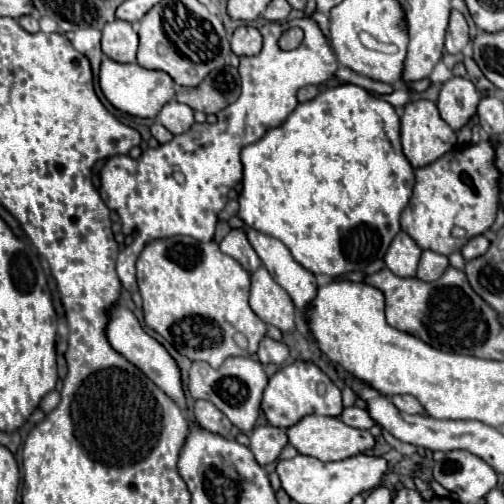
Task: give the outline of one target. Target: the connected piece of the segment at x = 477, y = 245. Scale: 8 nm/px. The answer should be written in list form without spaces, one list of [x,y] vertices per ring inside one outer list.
[[[477,235],[477,237],[469,239],[469,243],[461,249],[461,255],[463,255],[465,261],[469,261],[469,259],[475,259],[475,257],[481,257],[487,251],[487,247],[489,247],[487,237],[485,235]]]

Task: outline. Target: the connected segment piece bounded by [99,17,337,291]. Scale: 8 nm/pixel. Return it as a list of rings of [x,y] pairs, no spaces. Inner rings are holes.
[[[303,17],[303,19],[293,19],[287,23],[265,23],[261,27],[261,35],[263,35],[261,53],[253,55],[253,57],[241,57],[241,65],[239,65],[241,95],[239,95],[239,99],[235,103],[227,105],[217,115],[215,125],[195,123],[187,133],[175,135],[169,143],[165,143],[157,149],[143,151],[139,159],[131,159],[129,155],[115,155],[101,169],[101,191],[99,191],[101,199],[105,201],[105,205],[109,209],[119,213],[121,225],[125,231],[129,231],[129,233],[137,231],[137,237],[133,239],[133,243],[127,245],[117,257],[117,275],[127,291],[133,291],[137,287],[135,261],[147,243],[157,241],[157,239],[175,237],[175,235],[189,235],[197,241],[211,241],[213,239],[219,211],[227,203],[227,193],[233,185],[241,183],[241,177],[243,177],[243,165],[239,159],[241,149],[249,143],[259,141],[267,129],[277,127],[285,121],[285,117],[297,107],[295,95],[301,87],[321,85],[321,83],[333,79],[333,73],[337,71],[337,59],[333,55],[333,49],[329,47],[329,41],[323,37],[323,33],[315,21]],[[289,27],[301,27],[305,37],[297,49],[283,51],[277,41]]]

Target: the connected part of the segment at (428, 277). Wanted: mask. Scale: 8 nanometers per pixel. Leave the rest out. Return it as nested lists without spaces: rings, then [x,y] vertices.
[[[423,251],[417,267],[417,277],[421,281],[435,281],[437,277],[441,277],[441,273],[447,267],[449,267],[449,261],[445,255],[439,255],[435,251]]]

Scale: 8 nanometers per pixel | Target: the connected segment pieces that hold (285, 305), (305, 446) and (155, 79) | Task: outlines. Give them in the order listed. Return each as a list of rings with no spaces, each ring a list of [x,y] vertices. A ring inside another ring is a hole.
[[[259,267],[251,273],[249,305],[261,321],[275,325],[283,333],[295,329],[295,305],[285,289],[271,279],[265,267]]]
[[[305,415],[299,423],[285,429],[289,443],[303,455],[317,457],[321,461],[339,461],[363,451],[369,451],[375,445],[375,439],[369,431],[353,429],[345,425],[339,417],[323,417],[323,415]]]
[[[109,57],[103,59],[101,63],[101,73],[99,73],[99,85],[107,101],[117,107],[123,113],[135,115],[135,117],[157,117],[157,113],[163,109],[165,103],[169,103],[175,95],[173,91],[173,79],[167,73],[145,69],[137,63],[117,63]]]

